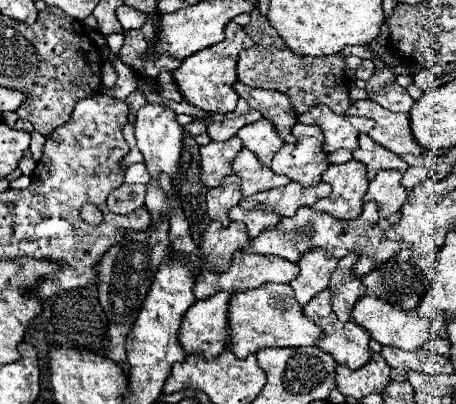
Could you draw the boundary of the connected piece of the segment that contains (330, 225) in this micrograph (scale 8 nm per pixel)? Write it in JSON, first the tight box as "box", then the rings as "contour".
{"box":[244,203,410,277],"contour":[[[364,203],[364,211],[358,219],[352,221],[340,221],[334,219],[328,213],[318,213],[310,207],[300,207],[294,217],[282,217],[280,223],[272,229],[264,229],[256,239],[250,239],[250,243],[244,247],[246,253],[262,253],[262,255],[278,255],[292,263],[300,259],[302,253],[314,247],[324,247],[334,257],[346,257],[348,253],[358,253],[360,261],[354,265],[354,275],[364,277],[372,273],[376,267],[398,255],[400,249],[410,247],[404,241],[390,241],[384,237],[386,229],[390,229],[390,223],[378,215],[376,203]]]}

